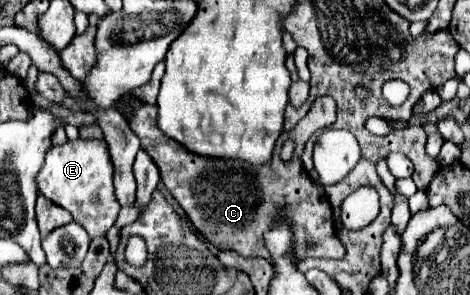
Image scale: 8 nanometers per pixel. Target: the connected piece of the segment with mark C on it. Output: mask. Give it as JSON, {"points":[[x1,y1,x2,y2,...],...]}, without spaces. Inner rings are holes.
{"points":[[128,94,124,100,130,104,130,130,140,138,142,150,154,160,154,164,160,170,160,178,168,192,174,196,174,200,184,208,196,230,212,242,216,248,232,248,242,256,262,256,270,260,270,254,264,248,262,232,270,228,276,210,286,204,286,216,292,222,294,228,294,252,298,260,302,258,342,258,346,254,342,242,338,240,334,226,332,226,332,206,328,198,324,196,322,186,314,184,308,178,308,172,302,168,300,154,304,150,304,144,308,142,310,134,316,130,330,128,336,120,336,104,330,96,318,96,308,114,298,122,298,126,290,132,282,132,282,136,276,142,272,162,266,164,266,168,250,168,250,164,238,164,238,162,226,162,226,160,210,160,204,156,194,156,186,152,180,144,174,144,174,140,162,136,160,128,156,126,156,106,142,104,140,100,132,98],[286,140,294,140,296,148,292,154,292,160,284,162,280,158,280,150]]}

